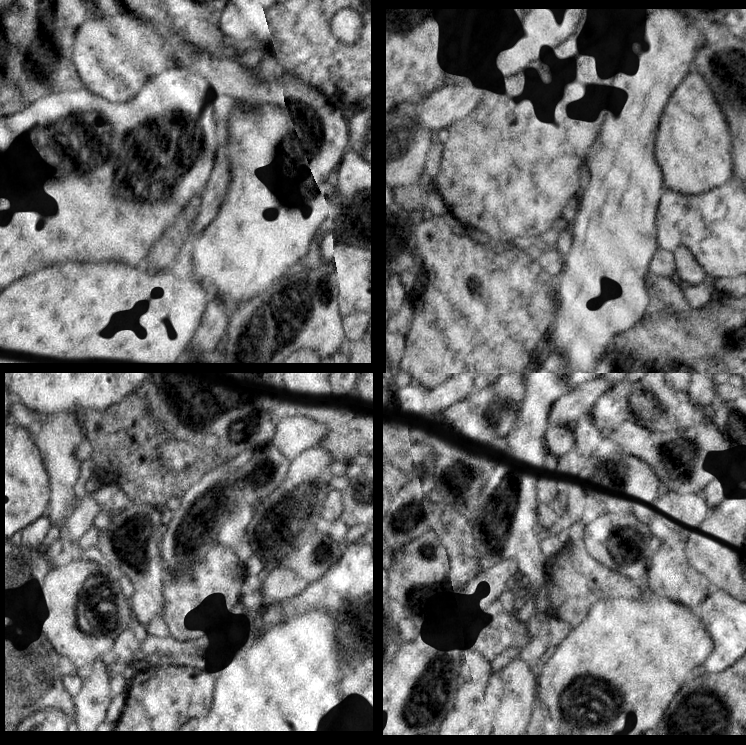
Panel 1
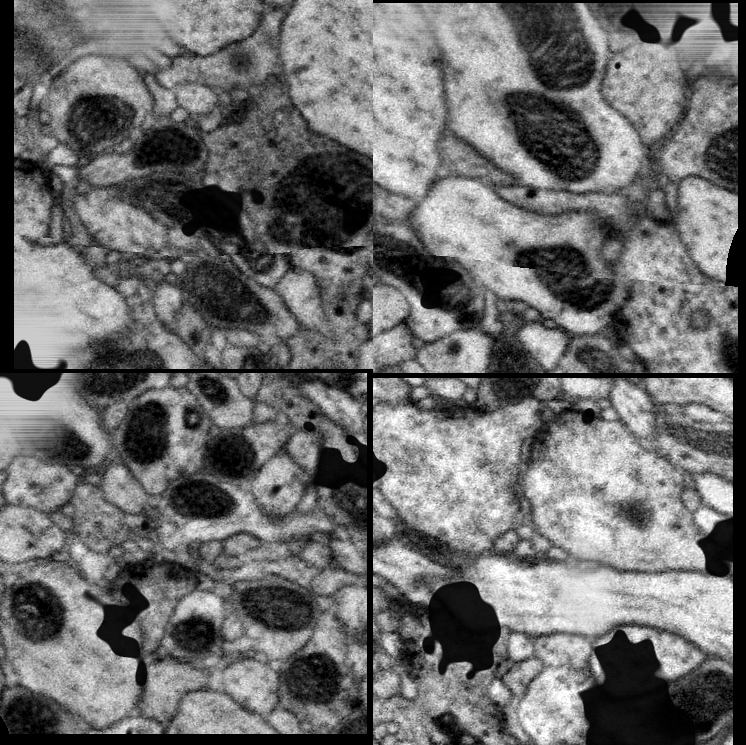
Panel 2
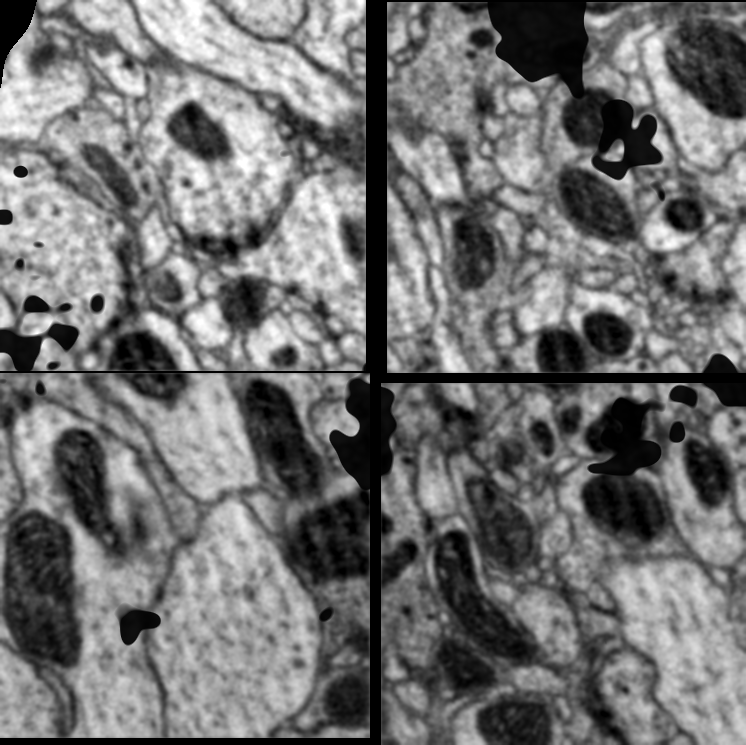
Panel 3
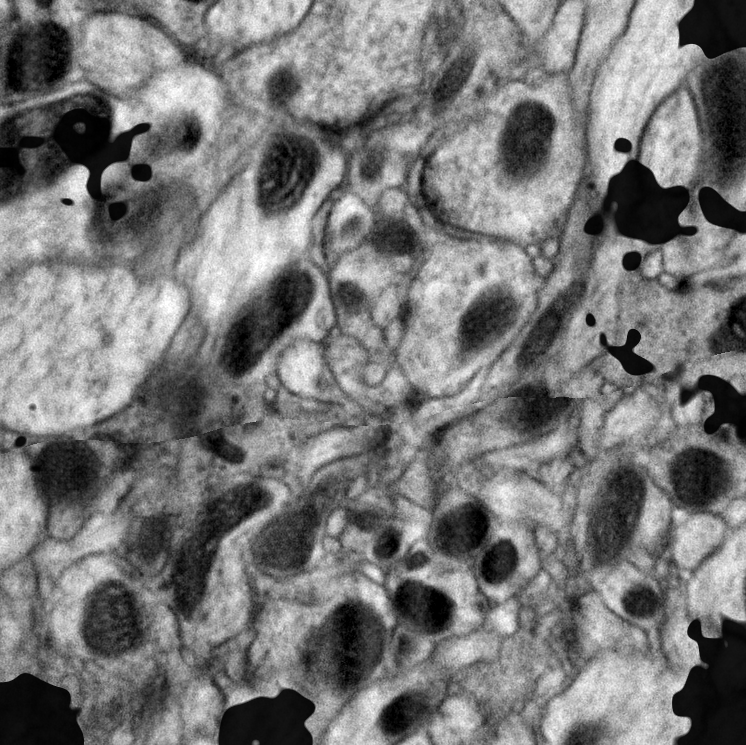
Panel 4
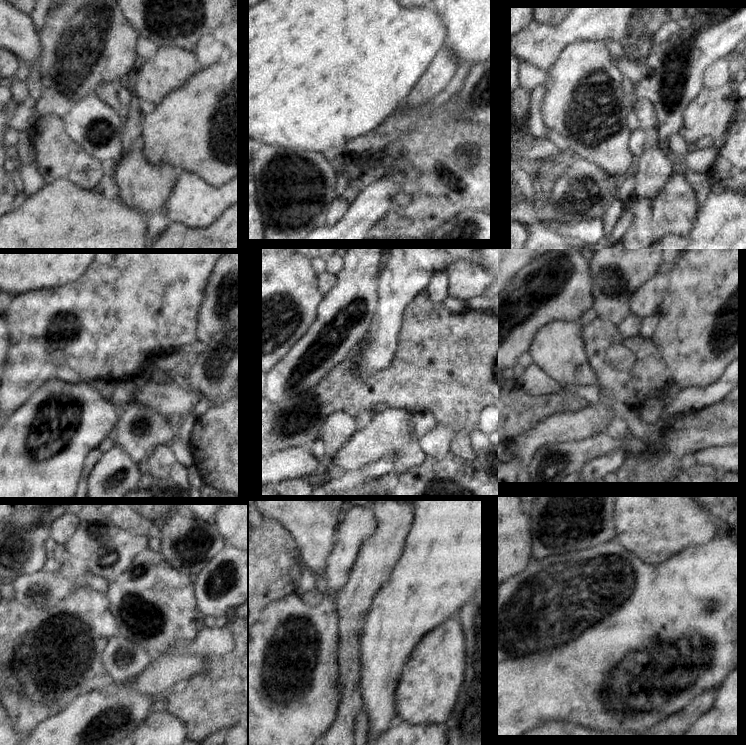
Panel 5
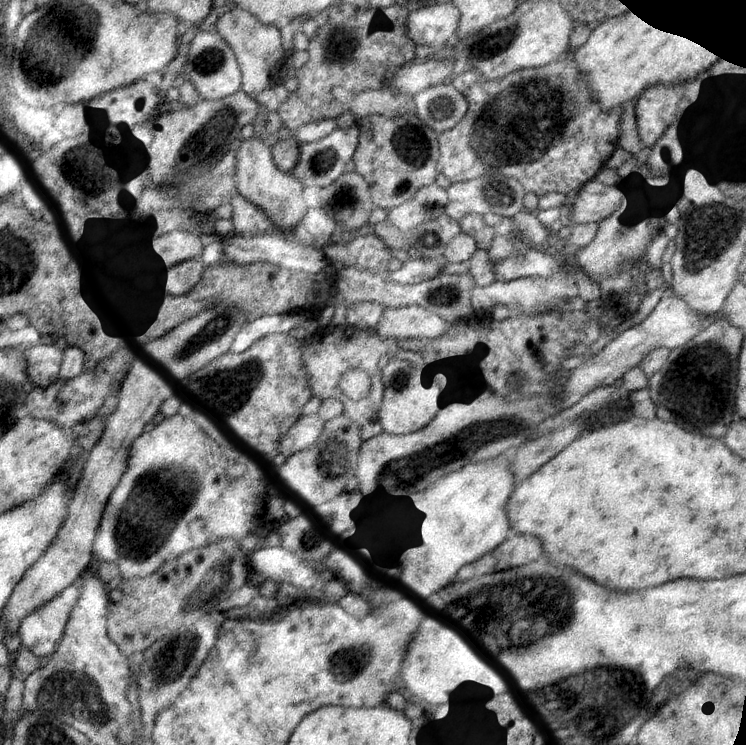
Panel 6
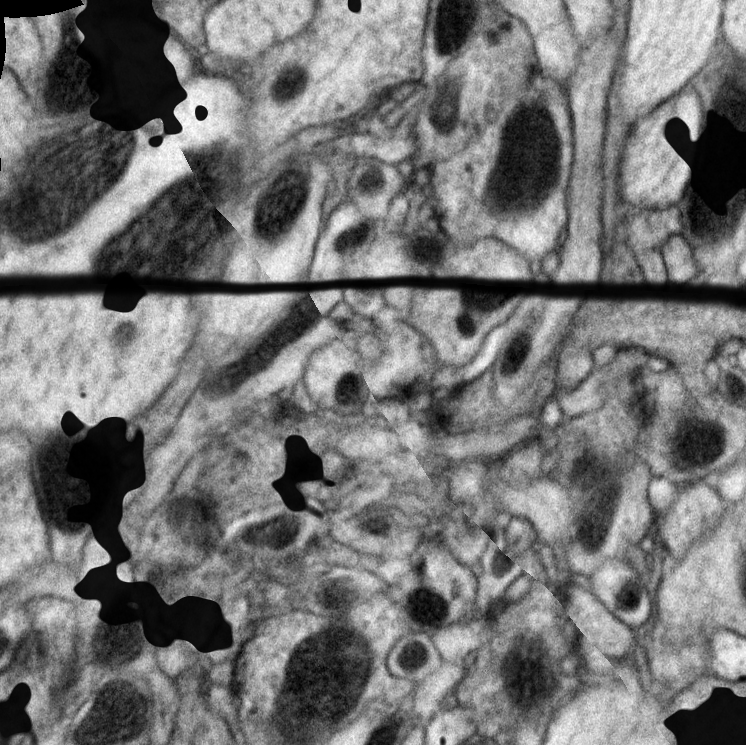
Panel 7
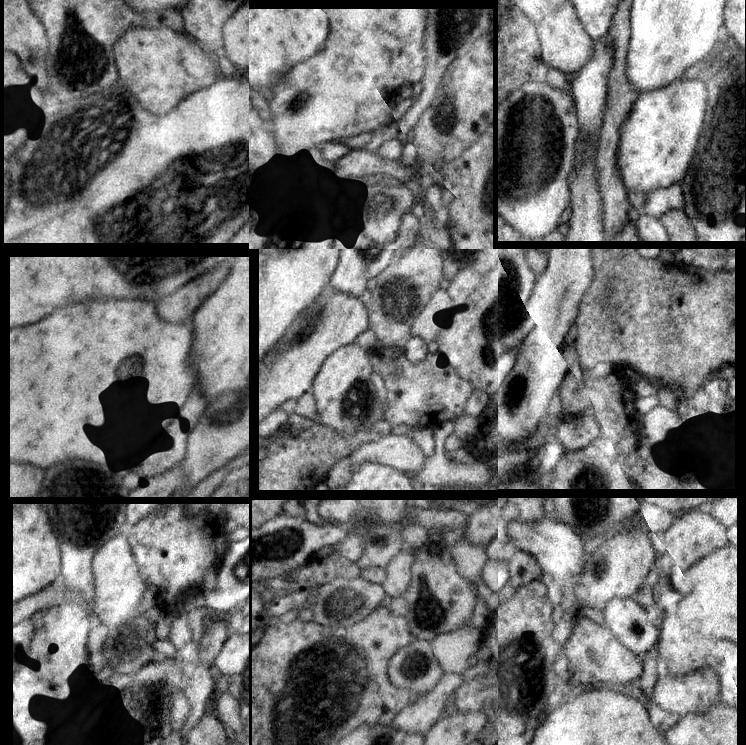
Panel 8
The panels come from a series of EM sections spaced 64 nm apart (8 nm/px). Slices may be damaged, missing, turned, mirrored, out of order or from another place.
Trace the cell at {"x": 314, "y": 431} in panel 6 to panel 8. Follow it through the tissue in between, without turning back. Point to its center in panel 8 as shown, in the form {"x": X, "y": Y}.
{"x": 428, "y": 325}

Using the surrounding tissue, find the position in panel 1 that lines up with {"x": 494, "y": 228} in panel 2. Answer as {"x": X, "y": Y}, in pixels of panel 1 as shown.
{"x": 245, "y": 229}

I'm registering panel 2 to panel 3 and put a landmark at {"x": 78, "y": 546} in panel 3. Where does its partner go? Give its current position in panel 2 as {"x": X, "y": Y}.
{"x": 528, "y": 79}

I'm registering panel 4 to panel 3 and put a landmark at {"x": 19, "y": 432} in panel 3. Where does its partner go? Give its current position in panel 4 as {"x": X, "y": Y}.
{"x": 178, "y": 69}

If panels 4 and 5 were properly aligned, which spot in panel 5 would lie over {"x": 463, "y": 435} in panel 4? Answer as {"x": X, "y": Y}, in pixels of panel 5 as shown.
{"x": 686, "y": 429}

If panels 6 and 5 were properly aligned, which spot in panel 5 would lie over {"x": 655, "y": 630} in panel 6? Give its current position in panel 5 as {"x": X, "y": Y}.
{"x": 512, "y": 701}

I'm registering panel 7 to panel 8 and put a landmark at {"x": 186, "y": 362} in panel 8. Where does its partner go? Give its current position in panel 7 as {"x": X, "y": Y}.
{"x": 181, "y": 334}

